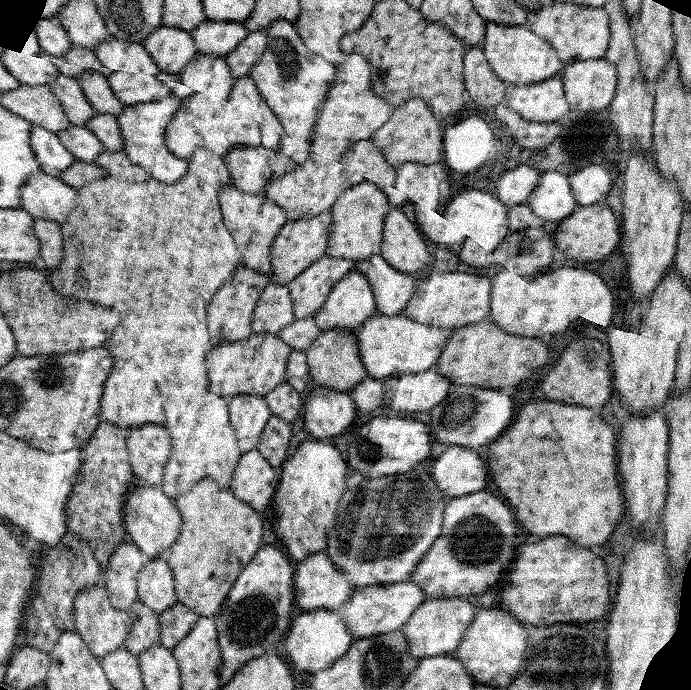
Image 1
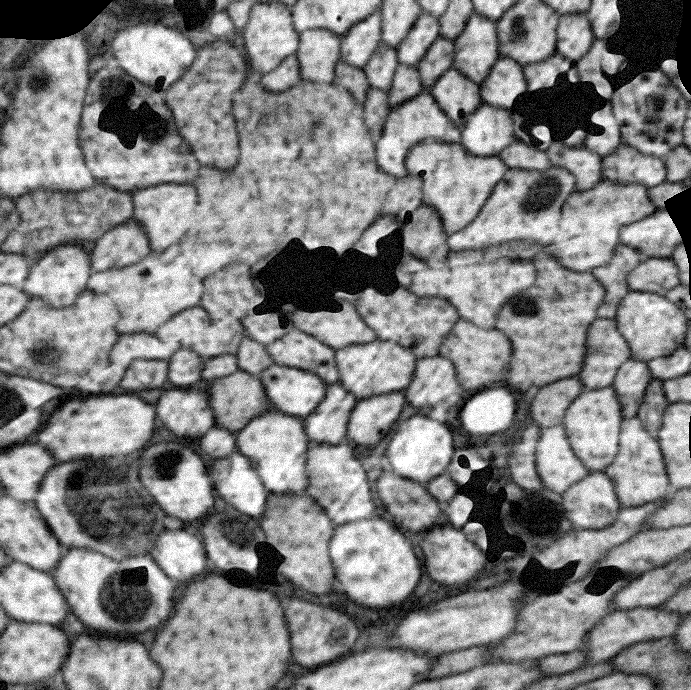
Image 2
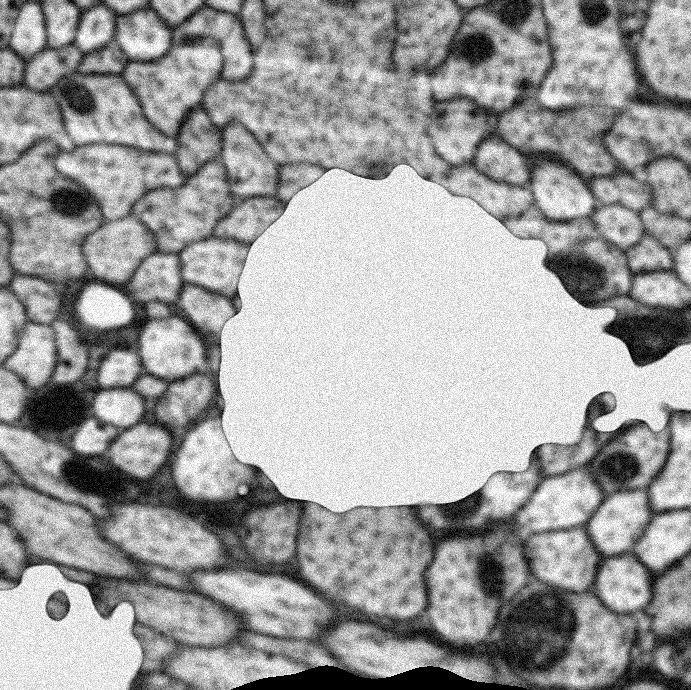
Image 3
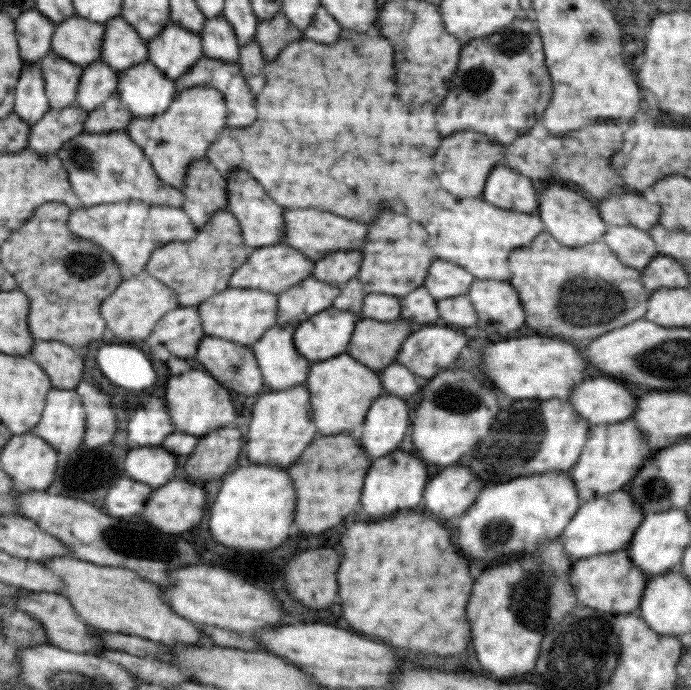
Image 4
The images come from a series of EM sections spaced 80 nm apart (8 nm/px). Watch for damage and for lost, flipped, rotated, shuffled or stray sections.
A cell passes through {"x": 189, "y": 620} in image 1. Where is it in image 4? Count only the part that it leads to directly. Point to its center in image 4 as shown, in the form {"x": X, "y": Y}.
{"x": 664, "y": 272}

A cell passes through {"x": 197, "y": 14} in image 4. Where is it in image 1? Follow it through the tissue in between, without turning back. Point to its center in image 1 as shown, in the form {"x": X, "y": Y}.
{"x": 93, "y": 85}

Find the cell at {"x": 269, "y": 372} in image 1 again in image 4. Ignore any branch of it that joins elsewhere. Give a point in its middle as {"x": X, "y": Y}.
{"x": 397, "y": 258}

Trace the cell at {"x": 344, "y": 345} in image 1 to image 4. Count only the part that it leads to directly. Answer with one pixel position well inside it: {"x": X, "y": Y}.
{"x": 376, "y": 345}

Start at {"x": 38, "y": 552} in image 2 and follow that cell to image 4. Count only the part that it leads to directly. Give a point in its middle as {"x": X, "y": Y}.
{"x": 614, "y": 454}

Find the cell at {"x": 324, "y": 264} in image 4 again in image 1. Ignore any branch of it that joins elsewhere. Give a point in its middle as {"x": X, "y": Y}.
{"x": 274, "y": 310}

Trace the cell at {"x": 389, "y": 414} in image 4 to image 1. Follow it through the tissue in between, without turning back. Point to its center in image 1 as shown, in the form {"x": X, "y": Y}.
{"x": 412, "y": 394}

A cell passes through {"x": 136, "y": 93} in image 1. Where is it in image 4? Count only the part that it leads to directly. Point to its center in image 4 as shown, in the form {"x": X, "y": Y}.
{"x": 176, "y": 50}

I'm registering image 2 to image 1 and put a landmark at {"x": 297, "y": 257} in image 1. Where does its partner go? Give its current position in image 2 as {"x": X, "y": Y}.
{"x": 323, "y": 328}

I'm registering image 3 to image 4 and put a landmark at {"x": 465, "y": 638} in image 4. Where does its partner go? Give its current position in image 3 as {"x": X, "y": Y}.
{"x": 424, "y": 600}

